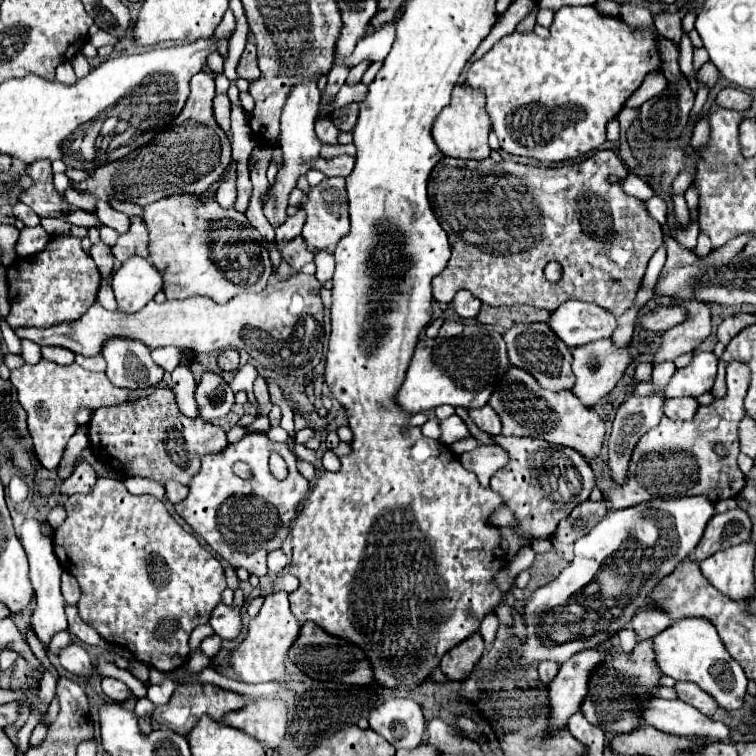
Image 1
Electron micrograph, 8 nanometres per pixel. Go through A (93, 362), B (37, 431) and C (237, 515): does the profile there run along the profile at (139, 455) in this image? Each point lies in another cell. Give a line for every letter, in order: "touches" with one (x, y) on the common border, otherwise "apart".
A: apart
B: touches (114, 406)
C: touches (201, 462)

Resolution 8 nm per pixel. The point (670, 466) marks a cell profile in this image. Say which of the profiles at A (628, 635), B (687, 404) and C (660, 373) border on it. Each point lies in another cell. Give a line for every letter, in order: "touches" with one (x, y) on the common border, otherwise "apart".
A: apart
B: touches (683, 420)
C: touches (631, 452)

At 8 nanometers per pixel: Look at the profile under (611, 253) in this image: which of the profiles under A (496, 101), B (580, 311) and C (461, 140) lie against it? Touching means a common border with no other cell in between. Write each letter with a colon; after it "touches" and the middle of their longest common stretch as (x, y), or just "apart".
A: touches (561, 162)
B: touches (588, 302)
C: touches (466, 159)

